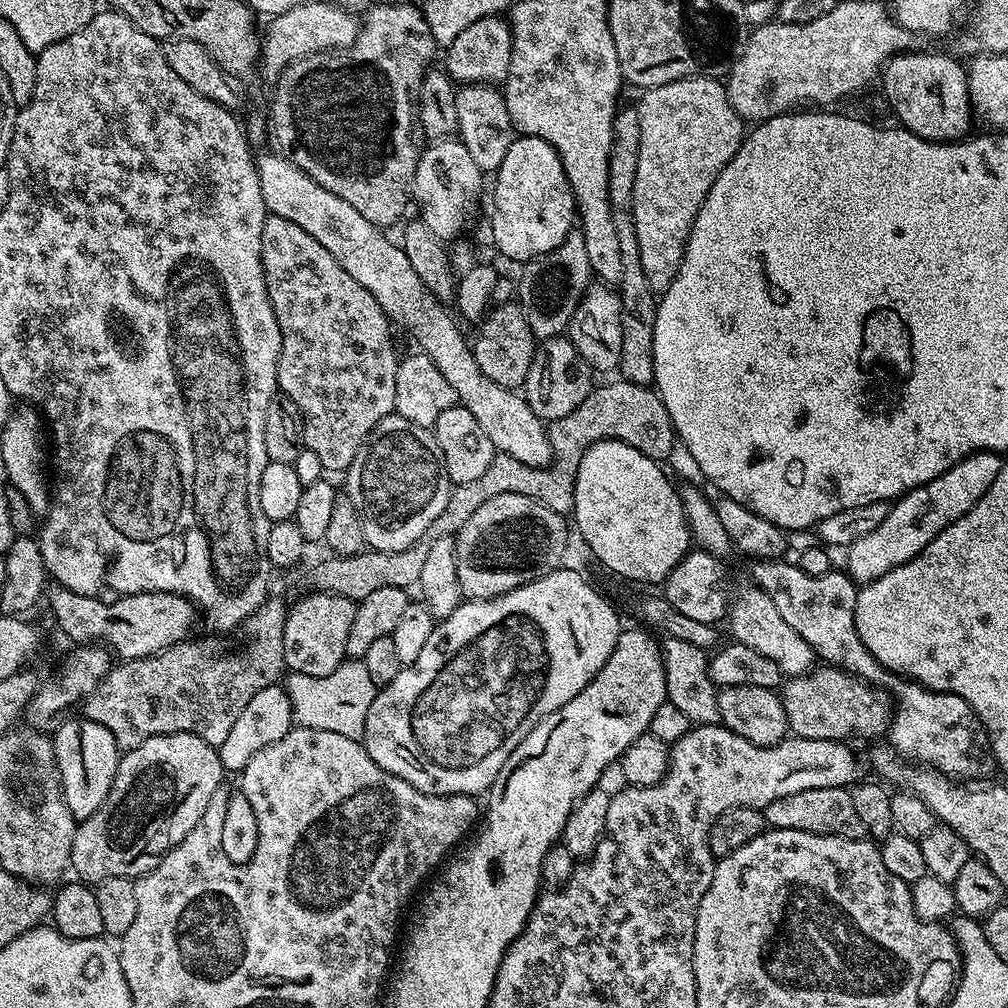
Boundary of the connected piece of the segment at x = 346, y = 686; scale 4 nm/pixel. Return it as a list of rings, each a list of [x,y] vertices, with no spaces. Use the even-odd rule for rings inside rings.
[[[345,659],[343,664],[325,676],[289,671],[286,687],[292,718],[299,727],[330,730],[333,734],[346,734],[346,738],[363,741],[366,714],[370,714],[370,702],[374,702],[378,691],[376,684],[370,682],[370,673],[367,672],[363,659]]]

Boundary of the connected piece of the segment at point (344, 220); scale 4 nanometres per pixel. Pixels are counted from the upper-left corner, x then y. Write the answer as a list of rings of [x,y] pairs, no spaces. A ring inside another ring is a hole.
[[[275,155],[259,157],[256,165],[262,198],[269,213],[294,222],[294,226],[302,226],[314,242],[330,250],[338,266],[342,266],[358,286],[370,290],[389,321],[397,329],[405,328],[420,343],[419,351],[442,370],[446,382],[454,386],[459,407],[474,414],[478,426],[482,426],[499,455],[518,458],[518,462],[526,462],[526,466],[547,468],[552,462],[552,447],[545,421],[530,410],[519,391],[490,382],[490,378],[478,370],[469,337],[464,337],[463,330],[456,325],[457,317],[451,311],[448,313],[444,309],[447,307],[432,295],[422,278],[414,274],[414,266],[410,266],[410,258],[406,258],[403,247],[397,241],[395,244],[381,225],[362,218],[350,202],[342,202],[338,194],[330,194],[330,190],[318,186],[310,174],[294,166],[287,156]]]

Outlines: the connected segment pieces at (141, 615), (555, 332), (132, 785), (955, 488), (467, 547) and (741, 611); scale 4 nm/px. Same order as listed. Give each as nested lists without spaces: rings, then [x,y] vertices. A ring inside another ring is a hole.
[[[54,582],[47,587],[46,604],[47,600],[59,628],[73,643],[102,643],[122,660],[153,656],[183,643],[196,614],[189,598],[164,591],[127,593],[114,604],[103,604],[95,596],[80,595]]]
[[[579,230],[569,232],[557,248],[527,261],[523,268],[524,273],[518,276],[518,303],[532,335],[537,341],[561,335],[572,323],[574,310],[578,310],[580,300],[594,278],[584,235]]]
[[[185,732],[162,734],[154,738],[146,738],[142,746],[129,748],[120,757],[120,765],[114,774],[114,782],[110,786],[110,794],[106,794],[106,802],[90,818],[79,821],[72,839],[71,871],[77,872],[81,881],[95,886],[106,878],[143,876],[174,846],[194,830],[198,818],[202,818],[214,790],[225,783],[226,773],[217,748],[210,746],[202,738]]]
[[[976,452],[938,478],[904,493],[889,507],[886,518],[882,518],[882,523],[871,534],[858,538],[858,542],[846,549],[848,575],[857,585],[863,586],[882,578],[882,574],[894,570],[900,564],[910,562],[910,558],[917,556],[927,544],[938,538],[947,524],[958,522],[962,514],[976,505],[978,498],[986,494],[994,478],[998,478],[1001,463],[1001,457],[995,452]]]
[[[498,494],[498,498],[490,498],[490,502],[478,506],[477,512],[470,517],[470,522],[466,522],[466,526],[462,526],[462,530],[455,535],[458,582],[460,583],[461,590],[464,591],[465,597],[467,597],[468,600],[489,600],[495,596],[506,594],[515,588],[520,588],[523,584],[534,582],[538,578],[550,574],[555,568],[561,567],[561,565],[565,563],[564,551],[568,548],[568,528],[570,532],[570,524],[565,517],[554,514],[554,510],[542,506],[542,502],[538,502],[534,498],[523,496],[522,494]]]
[[[759,586],[751,587],[742,589],[737,596],[735,593],[726,613],[726,625],[732,631],[731,639],[742,646],[750,646],[750,650],[758,650],[762,658],[770,658],[770,662],[777,664],[785,677],[802,676],[805,672],[811,672],[814,653],[806,638],[802,638],[794,626],[786,623],[786,618],[782,618],[778,606],[774,606],[770,594],[763,592]]]

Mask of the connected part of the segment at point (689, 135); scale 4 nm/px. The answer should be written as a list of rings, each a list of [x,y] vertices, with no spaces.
[[[685,76],[666,86],[647,89],[638,103],[641,122],[641,148],[634,183],[634,225],[646,280],[656,294],[662,294],[674,282],[694,226],[694,218],[710,194],[710,186],[734,158],[746,135],[745,121],[734,110],[727,87],[710,76]]]

